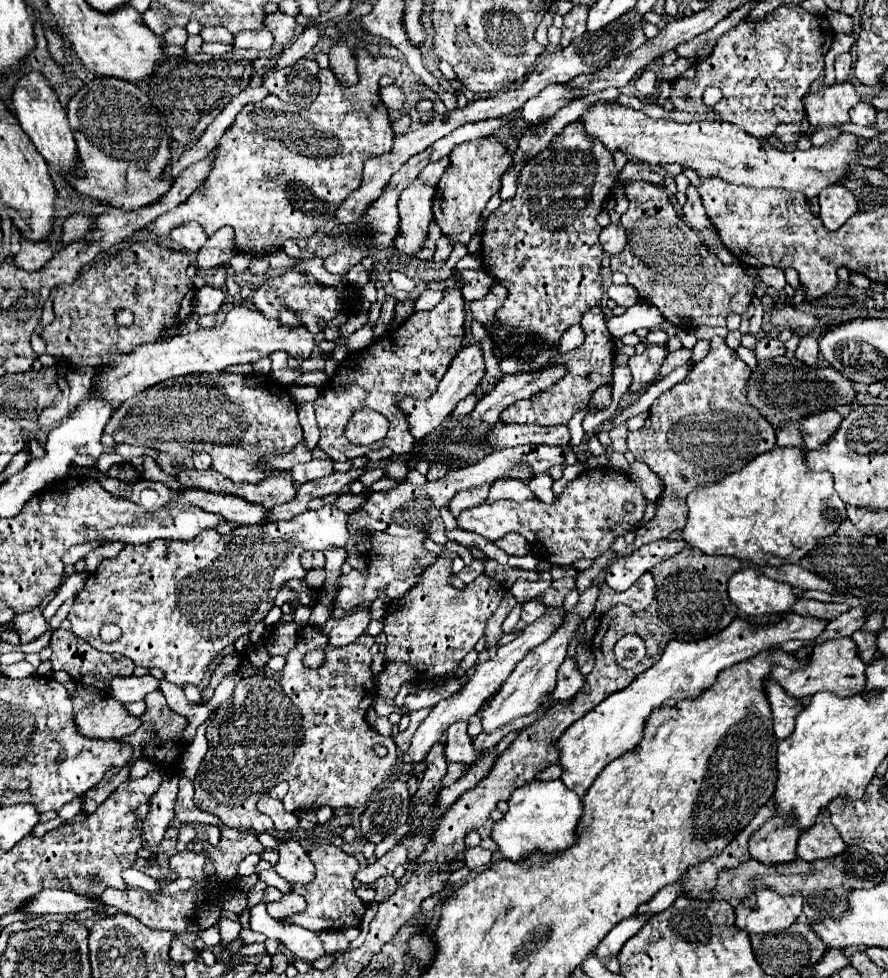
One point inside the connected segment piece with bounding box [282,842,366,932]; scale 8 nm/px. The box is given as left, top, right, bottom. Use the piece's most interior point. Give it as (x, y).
(332, 902)

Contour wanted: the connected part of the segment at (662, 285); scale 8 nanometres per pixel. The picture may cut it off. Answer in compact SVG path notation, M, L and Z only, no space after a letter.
M632 180L624 184L630 202L628 212L620 218L628 246L624 254L610 258L610 268L626 274L640 298L656 306L662 316L678 328L726 326L728 312L744 314L752 302L752 278L740 264L722 264L714 252L704 246L702 234L688 228L674 210L668 194L650 182Z

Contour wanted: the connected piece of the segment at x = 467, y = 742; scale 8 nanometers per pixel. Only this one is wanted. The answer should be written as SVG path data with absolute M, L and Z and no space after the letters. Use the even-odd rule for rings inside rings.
M454 722L448 732L446 732L446 746L444 746L444 756L448 762L466 762L472 764L482 752L474 750L472 738L466 732L464 722Z

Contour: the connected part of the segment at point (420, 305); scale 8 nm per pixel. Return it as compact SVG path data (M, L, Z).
M426 290L415 302L416 310L431 310L442 299L442 293L426 293Z

